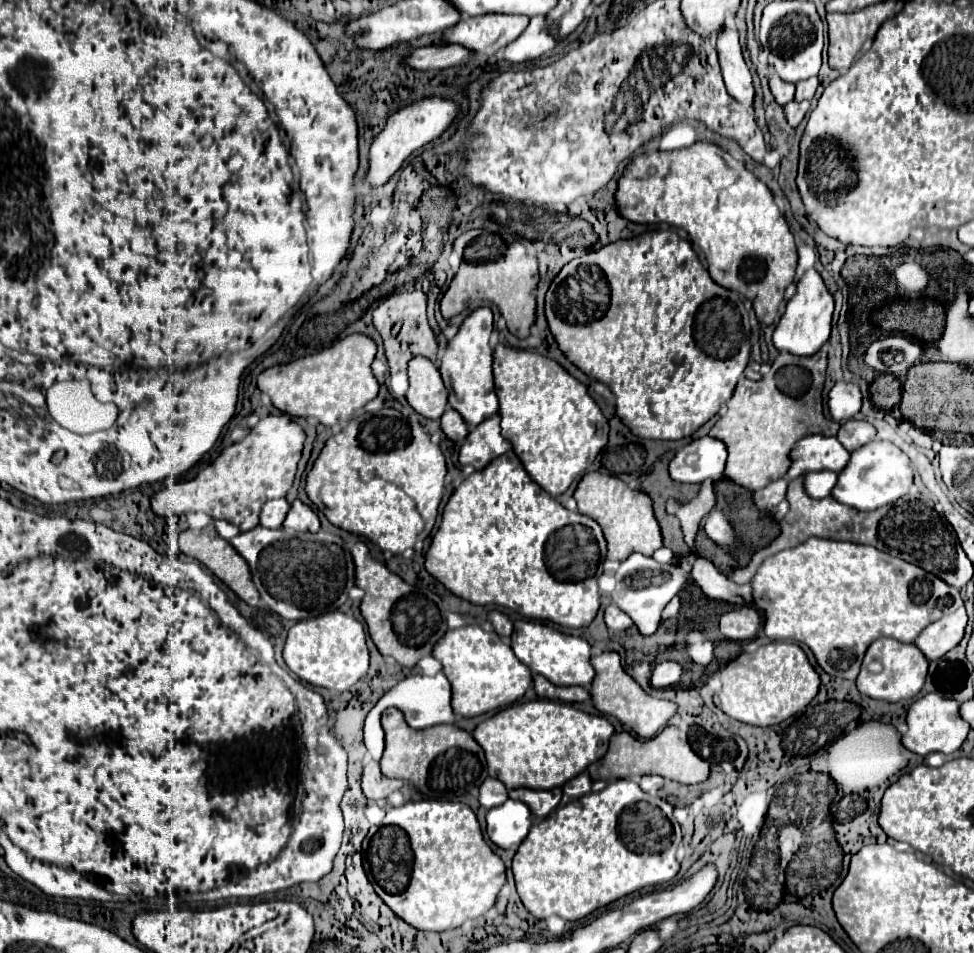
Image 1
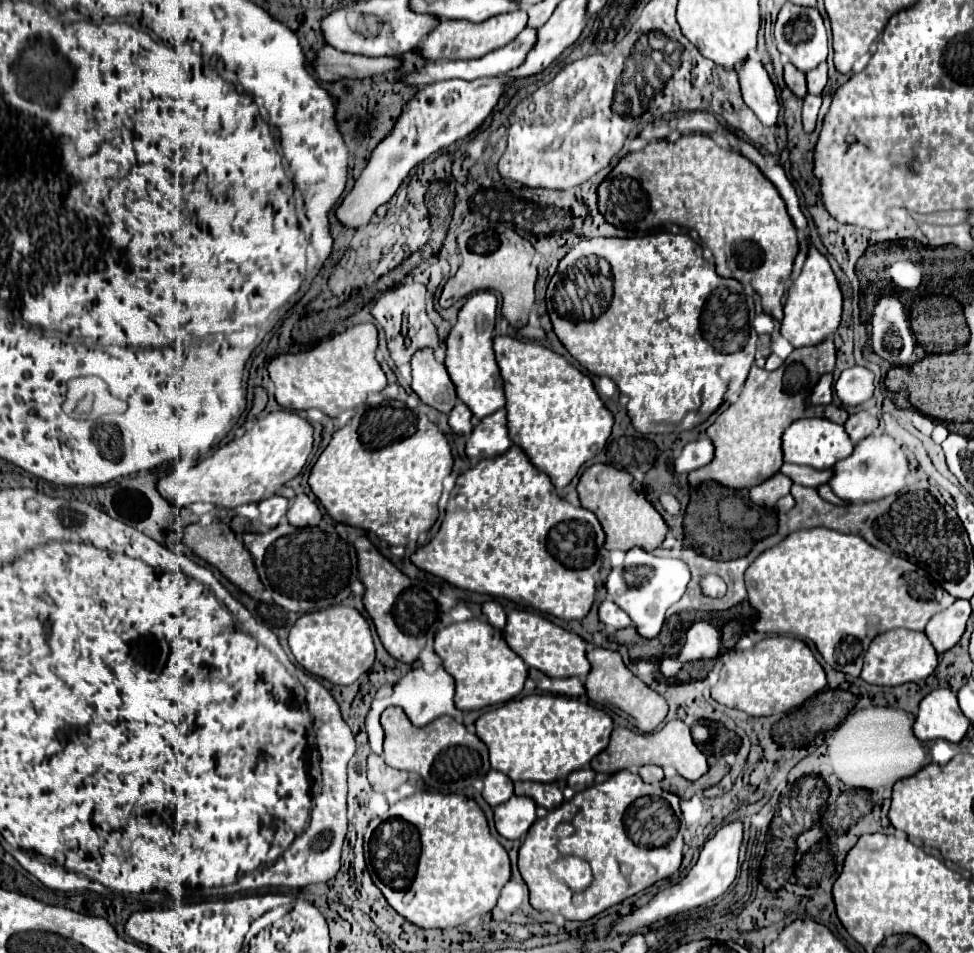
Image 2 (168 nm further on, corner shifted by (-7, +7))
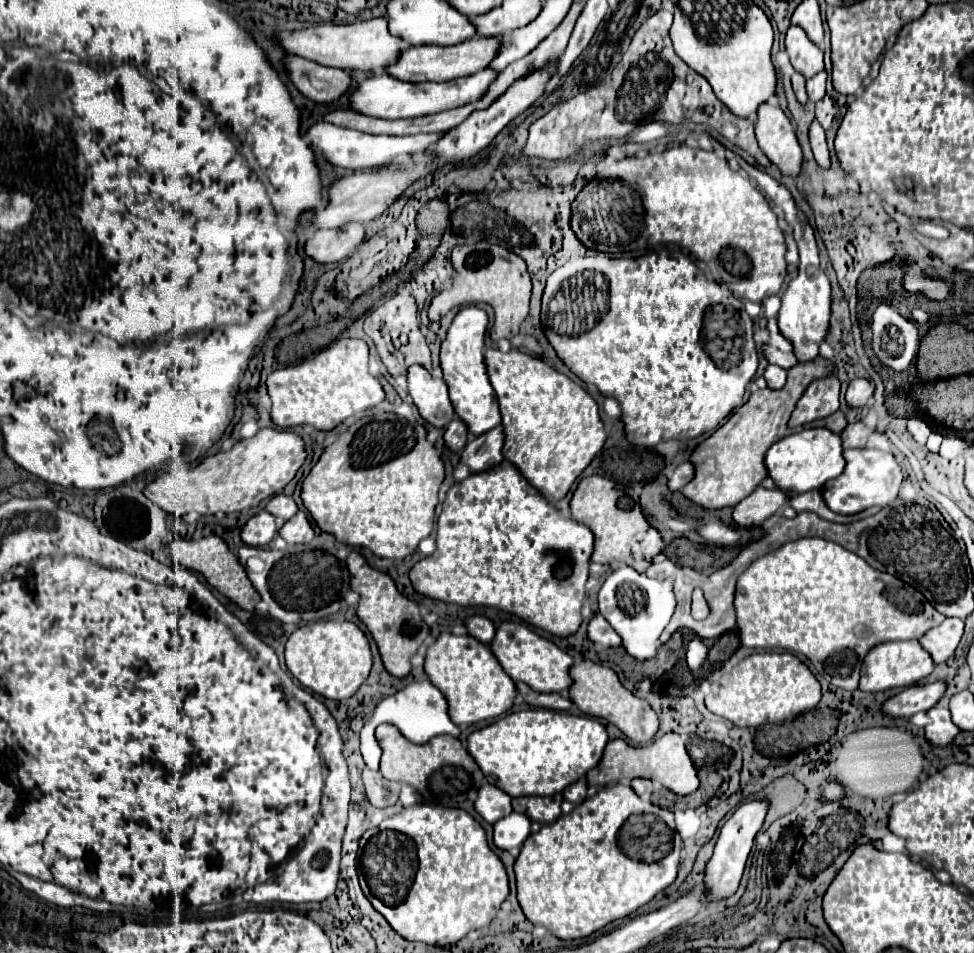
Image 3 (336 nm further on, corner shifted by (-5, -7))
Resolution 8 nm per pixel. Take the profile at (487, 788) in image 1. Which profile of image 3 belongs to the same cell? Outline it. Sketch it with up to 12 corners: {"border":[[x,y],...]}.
{"border":[[484,782],[474,808],[494,824],[512,812],[506,792]]}

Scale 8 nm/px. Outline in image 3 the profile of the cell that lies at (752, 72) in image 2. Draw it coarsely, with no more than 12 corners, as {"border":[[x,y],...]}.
{"border":[[760,106],[756,138],[784,176],[800,176],[804,160],[782,108]]}

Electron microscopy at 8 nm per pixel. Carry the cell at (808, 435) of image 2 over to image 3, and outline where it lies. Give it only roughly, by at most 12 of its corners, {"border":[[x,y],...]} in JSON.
{"border":[[808,428],[772,444],[782,492],[822,488],[844,470],[840,436]]}

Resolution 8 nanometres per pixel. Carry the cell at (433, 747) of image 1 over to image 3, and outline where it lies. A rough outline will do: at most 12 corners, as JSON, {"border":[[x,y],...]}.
{"border":[[382,724],[380,772],[476,814],[484,774],[458,738],[418,746]]}

